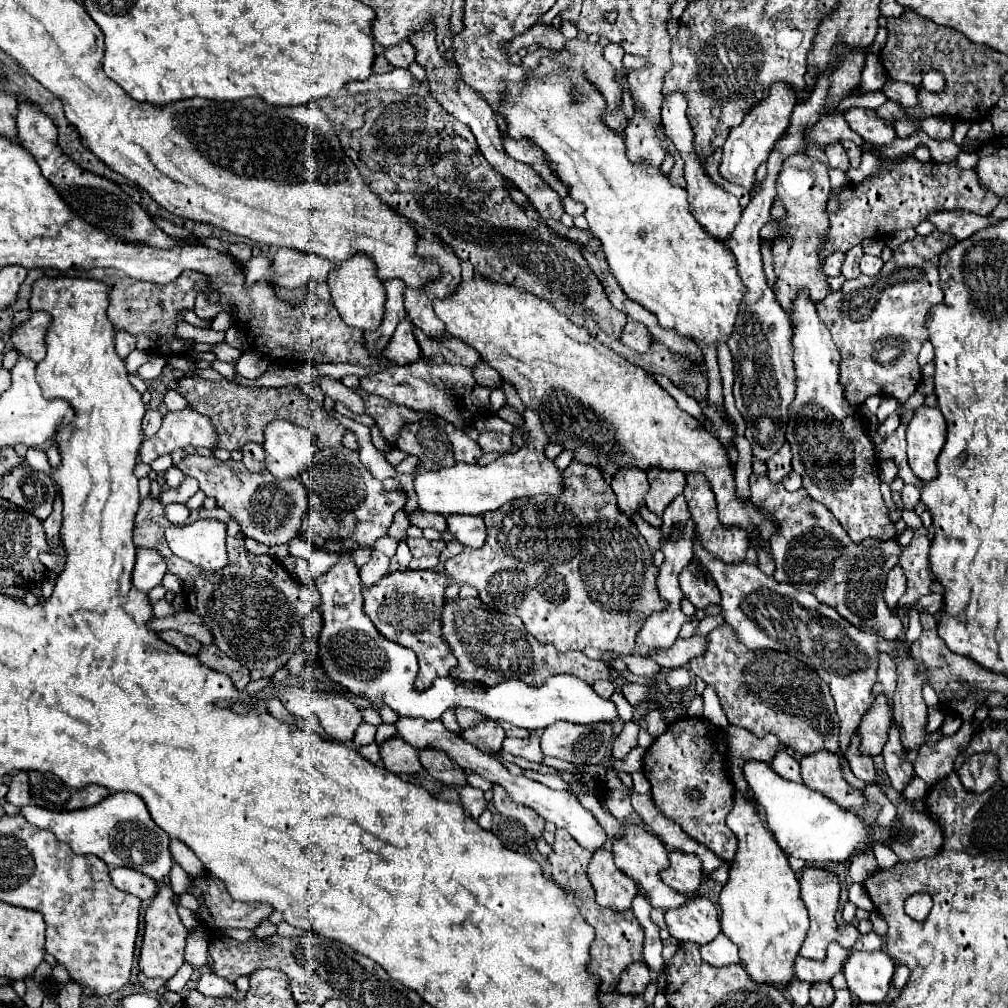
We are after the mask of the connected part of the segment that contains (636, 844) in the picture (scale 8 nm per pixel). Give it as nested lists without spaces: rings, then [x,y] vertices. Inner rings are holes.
[[[627,820],[621,826],[621,830],[623,830],[623,836],[621,838],[613,838],[613,854],[615,854],[617,868],[621,872],[625,872],[629,878],[635,880],[635,884],[639,888],[639,894],[645,896],[653,908],[667,910],[667,908],[679,908],[679,906],[683,906],[691,896],[681,894],[681,892],[669,888],[659,878],[659,872],[669,866],[669,856],[667,856],[665,844],[655,834],[651,834],[647,828],[635,824],[633,820]]]

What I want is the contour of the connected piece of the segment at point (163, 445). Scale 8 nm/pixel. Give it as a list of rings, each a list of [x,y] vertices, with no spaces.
[[[191,408],[169,412],[163,418],[159,432],[141,444],[139,460],[143,464],[151,464],[157,456],[171,454],[175,448],[209,448],[211,452],[217,450],[217,430],[213,428],[213,422]]]

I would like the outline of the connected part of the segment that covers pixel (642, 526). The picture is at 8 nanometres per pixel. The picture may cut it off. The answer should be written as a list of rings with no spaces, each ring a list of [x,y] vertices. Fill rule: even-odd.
[[[639,513],[632,516],[628,516],[630,520],[637,526],[640,534],[645,538],[649,549],[656,551],[660,547],[660,541],[662,538],[662,532],[660,528],[656,528],[648,524]],[[655,549],[655,550],[654,550]]]

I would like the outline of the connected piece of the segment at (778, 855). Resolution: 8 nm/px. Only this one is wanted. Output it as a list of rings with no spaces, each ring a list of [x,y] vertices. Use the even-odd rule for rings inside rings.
[[[737,790],[727,826],[737,836],[737,854],[731,862],[729,880],[719,894],[721,932],[739,946],[741,964],[755,982],[769,982],[781,990],[793,980],[793,960],[809,930],[807,908],[799,896],[799,880],[785,852],[767,830],[757,806]]]

